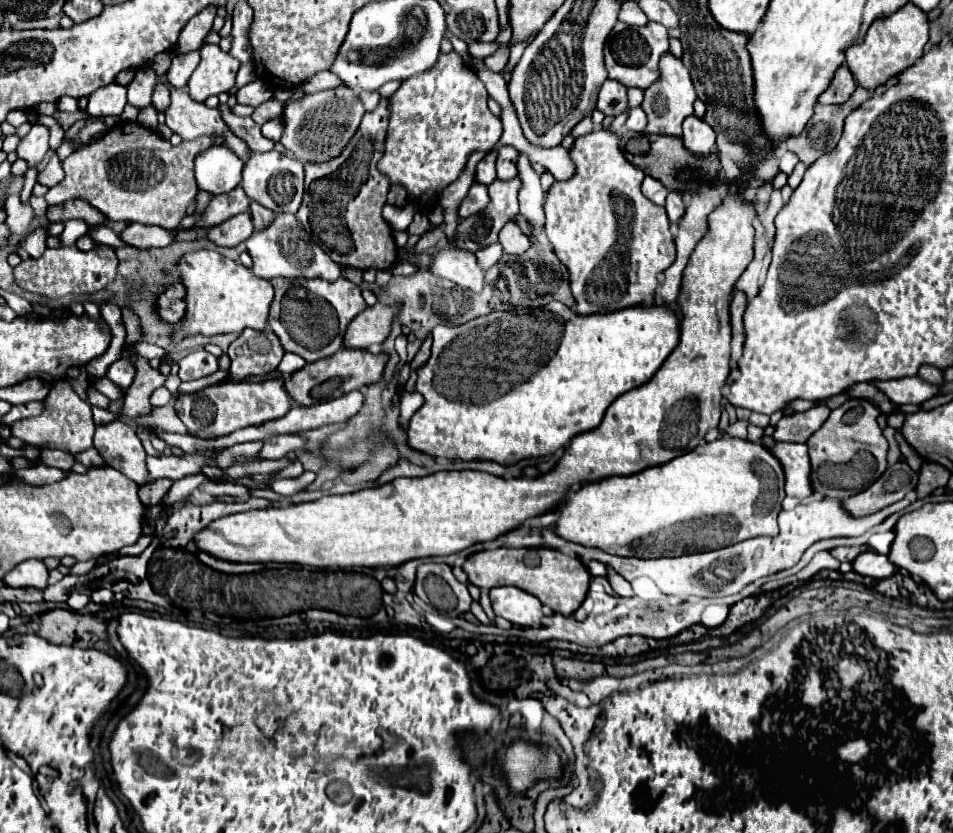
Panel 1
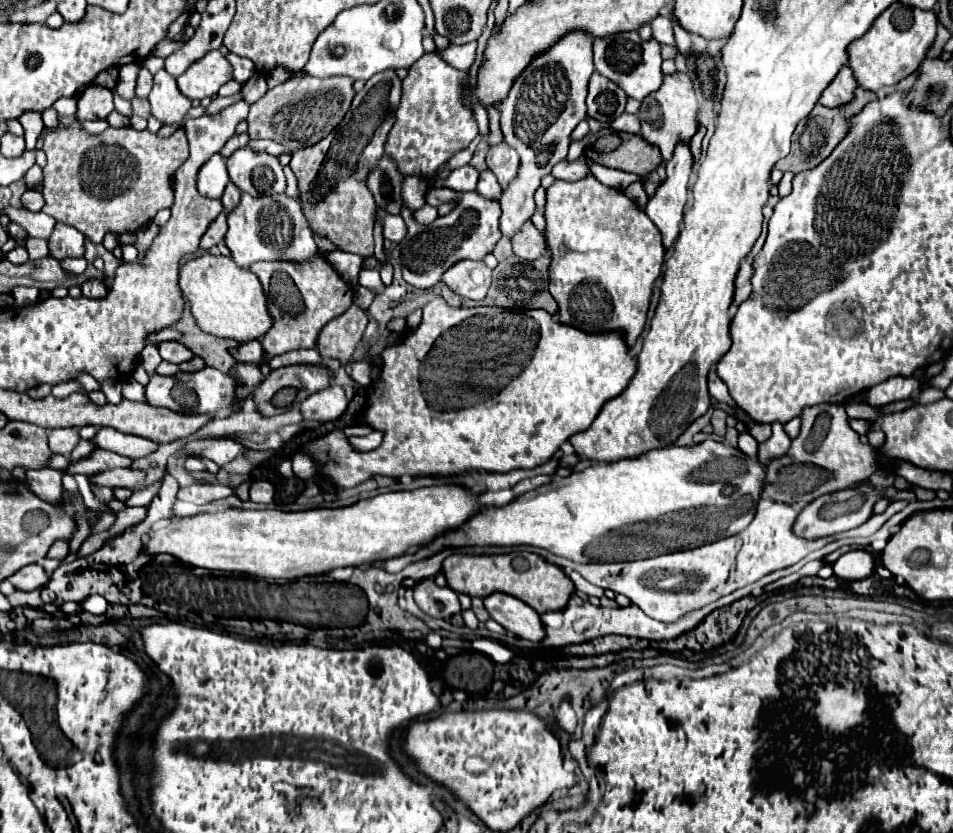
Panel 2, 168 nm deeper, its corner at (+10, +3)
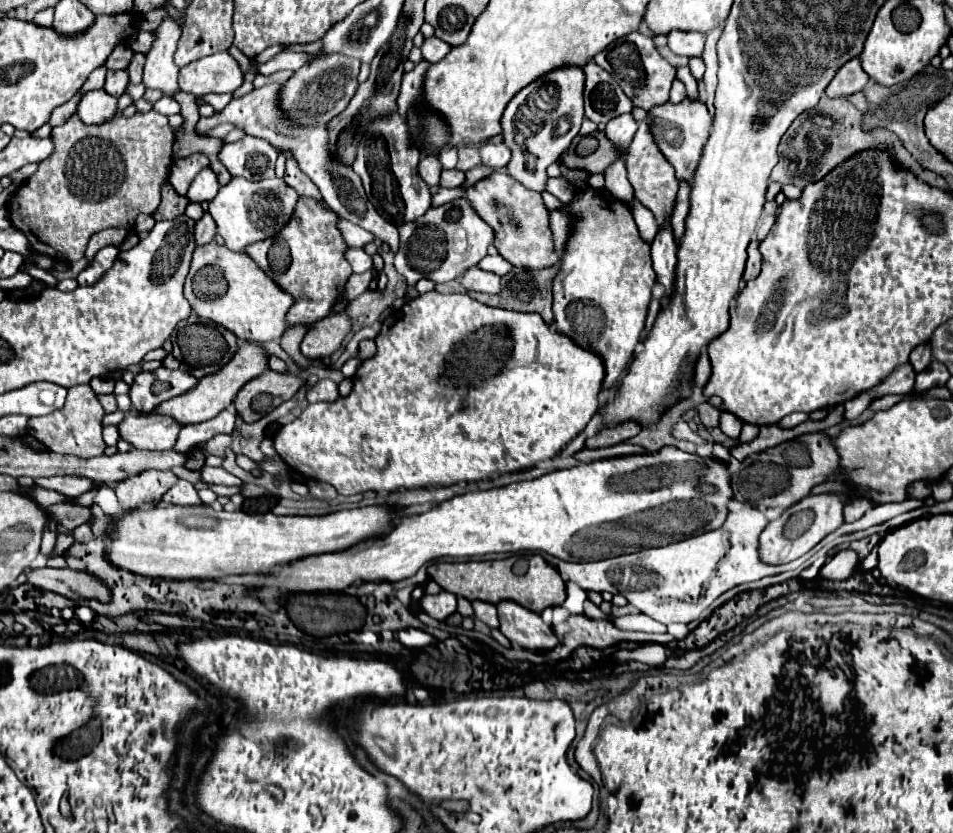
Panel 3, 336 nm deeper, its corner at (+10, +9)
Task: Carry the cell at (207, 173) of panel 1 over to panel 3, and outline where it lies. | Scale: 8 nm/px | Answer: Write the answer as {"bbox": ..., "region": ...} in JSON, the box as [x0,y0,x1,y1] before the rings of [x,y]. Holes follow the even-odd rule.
{"bbox":[187,167,219,203],"region":[[[205,167],[205,169],[193,179],[193,185],[189,187],[187,197],[189,197],[191,201],[197,201],[197,203],[211,201],[211,199],[217,195],[217,189],[219,189],[217,175],[213,173],[213,169]]]}

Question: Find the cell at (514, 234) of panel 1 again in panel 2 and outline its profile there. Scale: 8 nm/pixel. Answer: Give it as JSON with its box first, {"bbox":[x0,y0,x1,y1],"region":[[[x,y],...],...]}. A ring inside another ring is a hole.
{"bbox":[499,31,595,239],"region":[[[573,31],[573,35],[561,39],[561,43],[553,45],[553,51],[533,59],[533,63],[513,83],[507,99],[499,105],[505,143],[511,145],[521,159],[517,177],[507,185],[499,199],[503,211],[501,233],[509,239],[517,233],[517,227],[535,213],[537,207],[533,193],[539,189],[541,179],[567,157],[571,133],[587,117],[587,83],[589,75],[595,71],[591,43],[589,35],[581,35],[581,31]]]}

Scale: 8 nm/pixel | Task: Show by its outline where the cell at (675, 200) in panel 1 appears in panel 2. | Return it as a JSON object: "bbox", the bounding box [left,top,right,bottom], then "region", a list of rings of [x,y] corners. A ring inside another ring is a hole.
{"bbox":[645,143,691,249],"region":[[[681,143],[667,163],[667,179],[647,203],[645,213],[663,235],[663,247],[669,249],[681,231],[683,211],[689,199],[687,181],[691,173],[691,151]]]}

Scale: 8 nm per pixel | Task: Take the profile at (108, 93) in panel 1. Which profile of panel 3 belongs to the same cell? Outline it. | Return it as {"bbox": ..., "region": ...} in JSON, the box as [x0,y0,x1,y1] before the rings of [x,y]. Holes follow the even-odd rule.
{"bbox":[77,89,117,123],"region":[[[97,89],[97,91],[89,91],[81,97],[79,105],[77,105],[77,115],[87,123],[103,123],[109,121],[115,115],[117,109],[117,99],[109,93],[105,93],[105,89]]]}

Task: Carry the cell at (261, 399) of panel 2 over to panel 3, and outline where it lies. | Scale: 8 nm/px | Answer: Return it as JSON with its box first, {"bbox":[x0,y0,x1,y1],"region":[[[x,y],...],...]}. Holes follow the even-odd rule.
{"bbox":[235,369,305,423],"region":[[[267,369],[265,373],[261,373],[259,377],[251,379],[249,383],[243,385],[243,389],[237,393],[235,397],[235,407],[237,413],[247,421],[253,423],[259,419],[259,413],[251,409],[251,399],[259,393],[271,393],[275,397],[275,401],[287,401],[293,399],[295,393],[299,391],[299,387],[305,385],[305,379],[301,375],[295,375],[291,371],[285,373],[277,373]]]}

